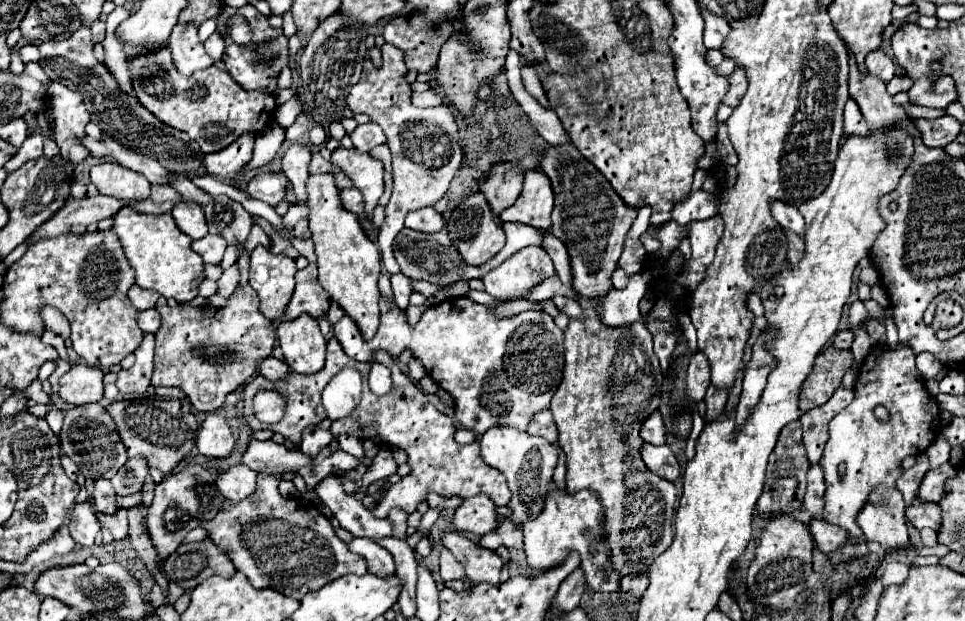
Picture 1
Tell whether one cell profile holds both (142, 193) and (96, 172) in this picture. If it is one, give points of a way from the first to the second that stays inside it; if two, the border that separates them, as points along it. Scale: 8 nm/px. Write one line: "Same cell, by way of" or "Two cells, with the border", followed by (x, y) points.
Same cell, by way of (119, 184)

